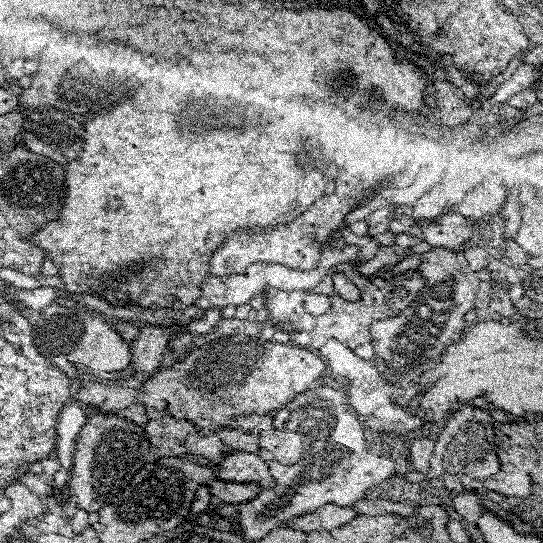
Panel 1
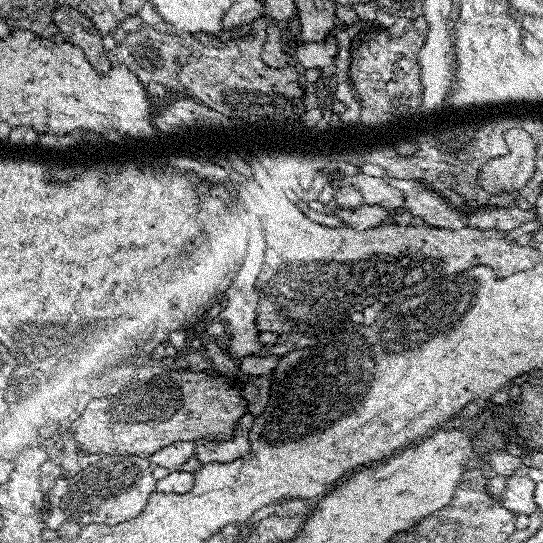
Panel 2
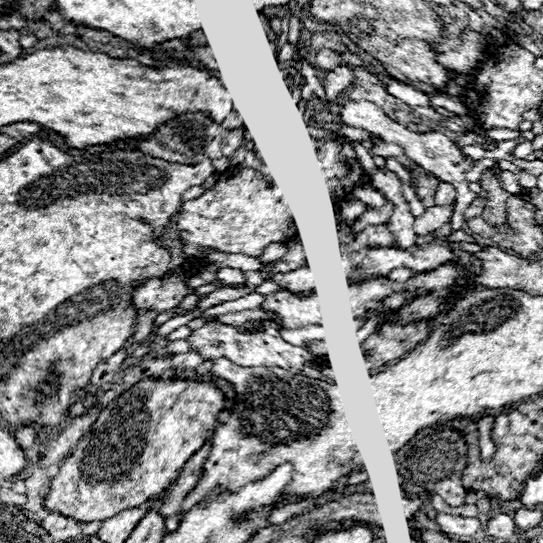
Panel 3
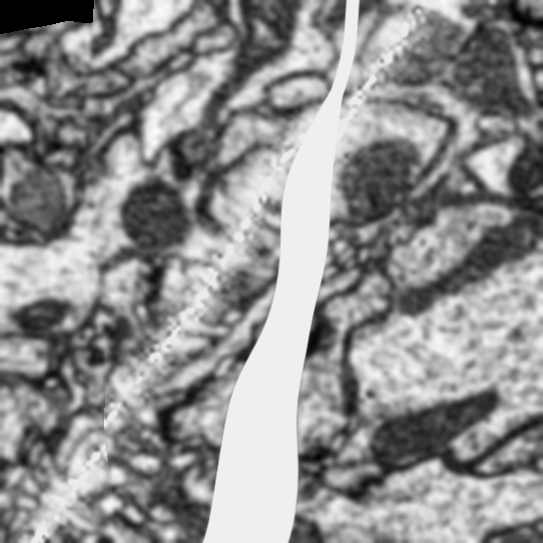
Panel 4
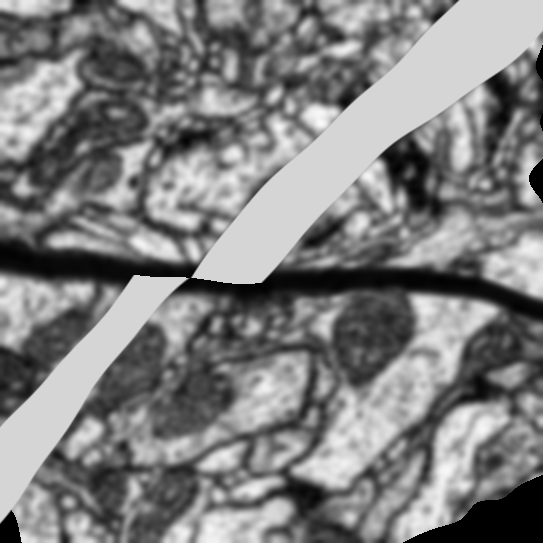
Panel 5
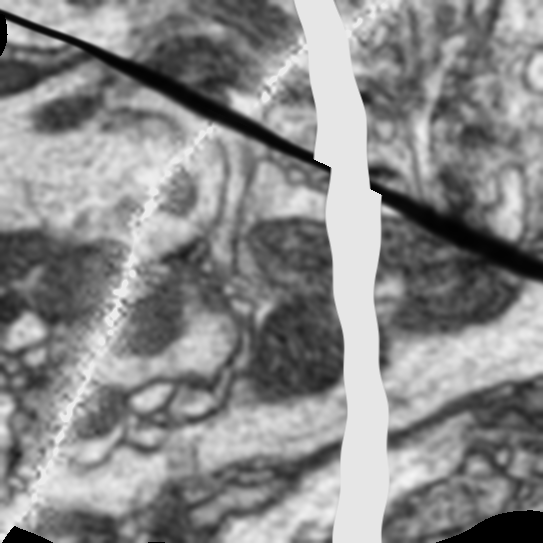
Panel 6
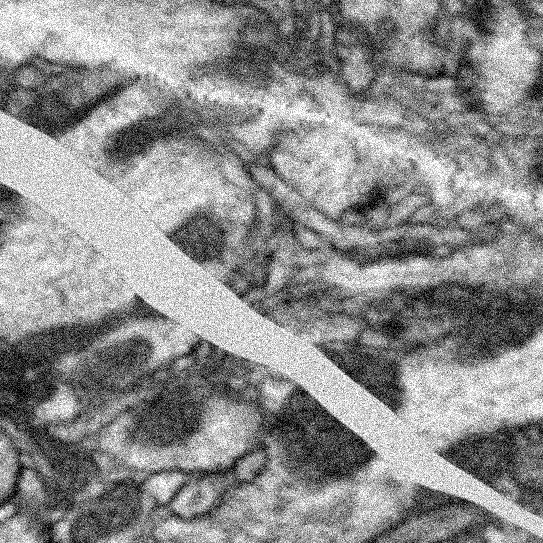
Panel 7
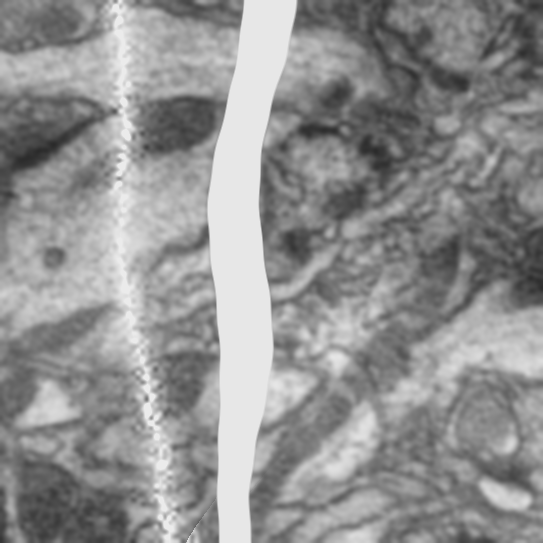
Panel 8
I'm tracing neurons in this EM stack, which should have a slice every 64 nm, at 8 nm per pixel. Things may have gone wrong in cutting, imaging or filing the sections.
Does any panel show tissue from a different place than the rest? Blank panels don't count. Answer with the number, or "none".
none

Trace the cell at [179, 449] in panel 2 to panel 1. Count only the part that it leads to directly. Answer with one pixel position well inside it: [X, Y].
[240, 467]

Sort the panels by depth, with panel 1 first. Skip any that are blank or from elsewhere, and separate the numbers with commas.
1, 8, 4, 3, 7, 5, 6, 2

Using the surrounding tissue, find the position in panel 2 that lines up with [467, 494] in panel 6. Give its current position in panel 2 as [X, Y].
[463, 528]

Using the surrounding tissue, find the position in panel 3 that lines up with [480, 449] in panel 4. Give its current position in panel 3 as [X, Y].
[35, 145]

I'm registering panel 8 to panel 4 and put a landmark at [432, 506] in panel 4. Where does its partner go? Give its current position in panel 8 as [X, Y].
[150, 56]

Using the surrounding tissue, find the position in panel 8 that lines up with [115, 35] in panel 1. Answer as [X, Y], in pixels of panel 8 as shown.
[61, 89]

